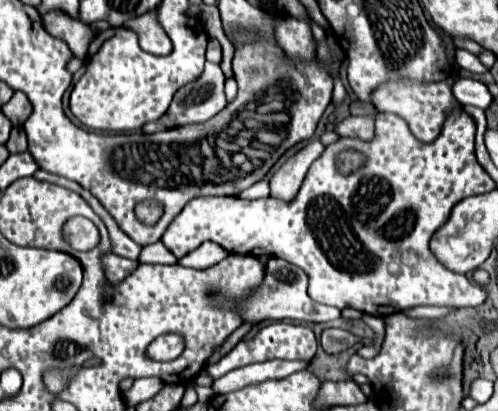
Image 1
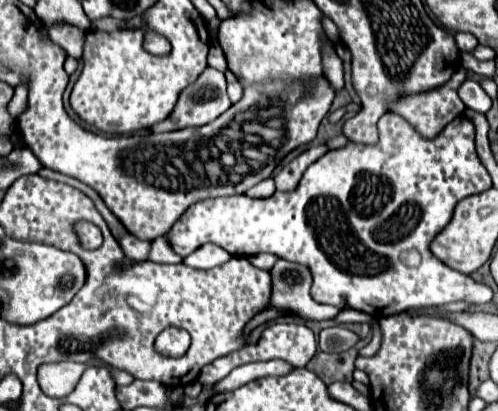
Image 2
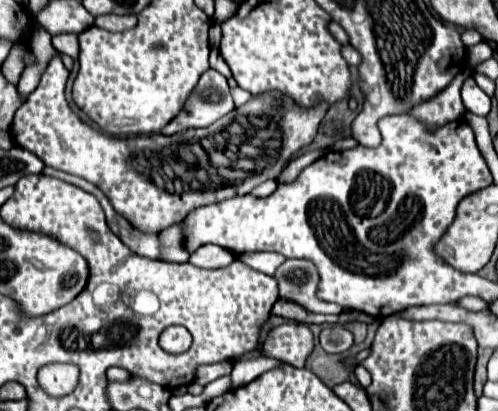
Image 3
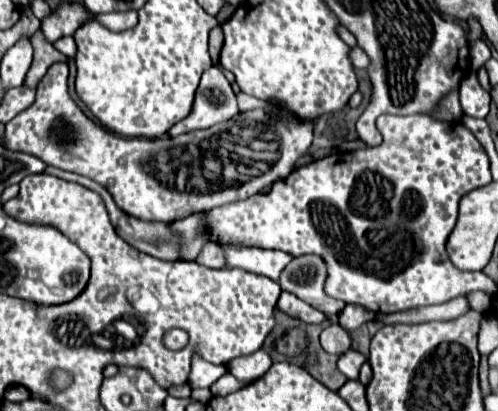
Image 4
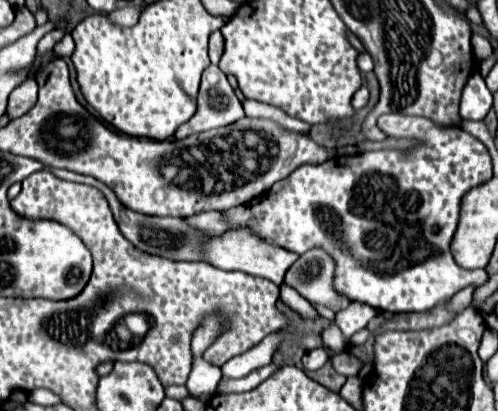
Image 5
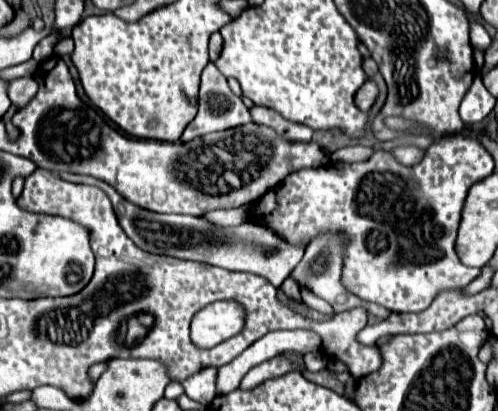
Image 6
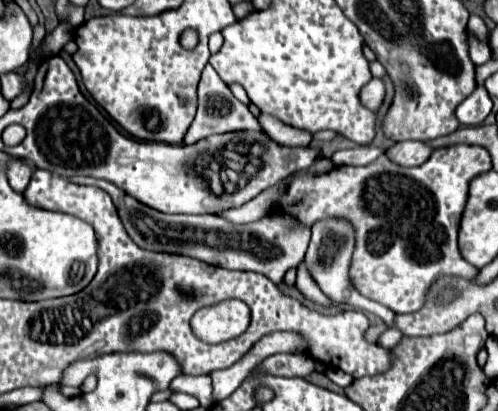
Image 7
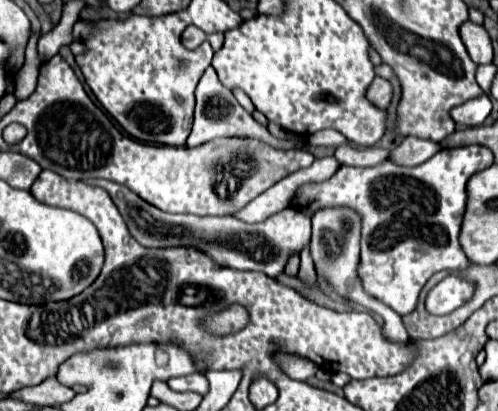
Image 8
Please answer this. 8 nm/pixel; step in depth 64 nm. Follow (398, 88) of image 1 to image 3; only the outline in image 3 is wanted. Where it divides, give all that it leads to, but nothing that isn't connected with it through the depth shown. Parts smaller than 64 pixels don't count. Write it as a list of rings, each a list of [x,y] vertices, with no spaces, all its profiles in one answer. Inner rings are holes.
[[[464,74],[456,76],[456,80],[452,80],[452,84],[444,92],[440,92],[432,100],[412,108],[412,116],[426,122],[430,128],[438,128],[438,126],[444,126],[448,122],[462,118],[466,112],[462,100],[460,100],[460,86],[462,86],[464,78],[466,78]]]

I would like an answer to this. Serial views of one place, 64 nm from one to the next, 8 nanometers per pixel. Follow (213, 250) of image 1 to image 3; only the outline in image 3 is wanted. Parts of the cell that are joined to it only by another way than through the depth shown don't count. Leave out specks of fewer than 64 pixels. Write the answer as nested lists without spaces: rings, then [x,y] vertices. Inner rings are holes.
[[[206,244],[206,246],[200,246],[192,256],[190,256],[190,262],[194,266],[200,266],[200,268],[224,268],[228,264],[232,264],[234,260],[234,254],[228,252],[226,248],[220,248],[216,244]]]

